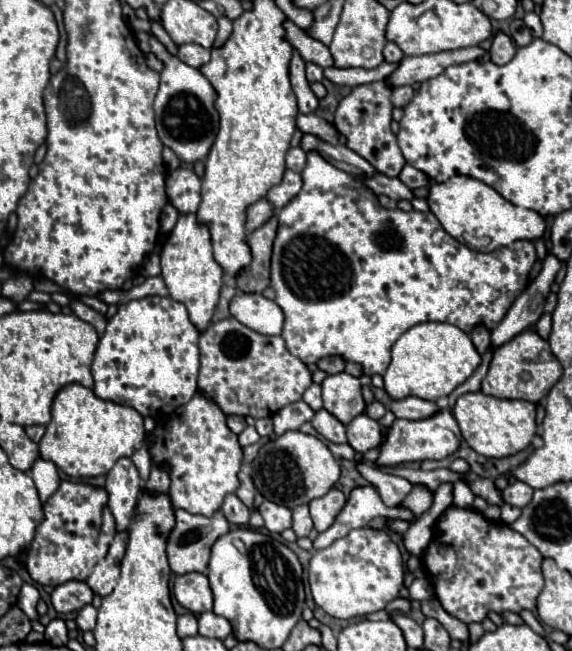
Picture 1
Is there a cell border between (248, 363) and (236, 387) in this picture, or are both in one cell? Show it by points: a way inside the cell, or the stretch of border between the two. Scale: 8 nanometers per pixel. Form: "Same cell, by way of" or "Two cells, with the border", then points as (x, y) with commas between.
Same cell, by way of (231, 371)

